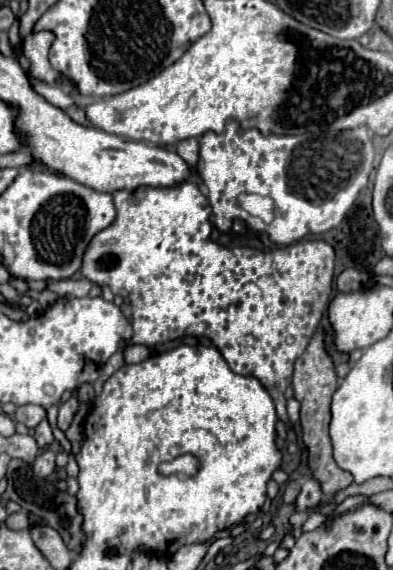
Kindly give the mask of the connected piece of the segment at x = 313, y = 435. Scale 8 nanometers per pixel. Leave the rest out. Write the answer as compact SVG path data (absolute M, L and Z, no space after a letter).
M319 327L305 349L305 353L295 361L295 373L293 373L293 389L295 399L301 403L301 427L303 427L303 441L309 447L309 467L313 471L313 477L321 483L325 495L335 495L337 491L351 485L353 477L349 471L343 471L335 459L329 439L329 421L331 421L331 395L337 389L337 375L333 359L329 357L325 349L325 331Z

